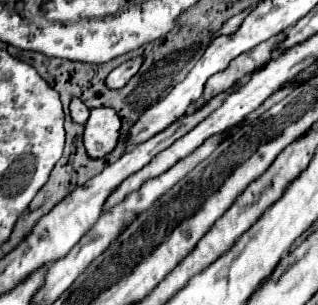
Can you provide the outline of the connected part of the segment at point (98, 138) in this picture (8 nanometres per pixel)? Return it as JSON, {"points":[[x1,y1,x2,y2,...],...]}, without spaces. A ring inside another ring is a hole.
{"points":[[97,107,91,109,91,115,85,123,85,149,89,157,101,159,107,153,113,151,119,139,119,129,121,121,117,113,109,107]]}

